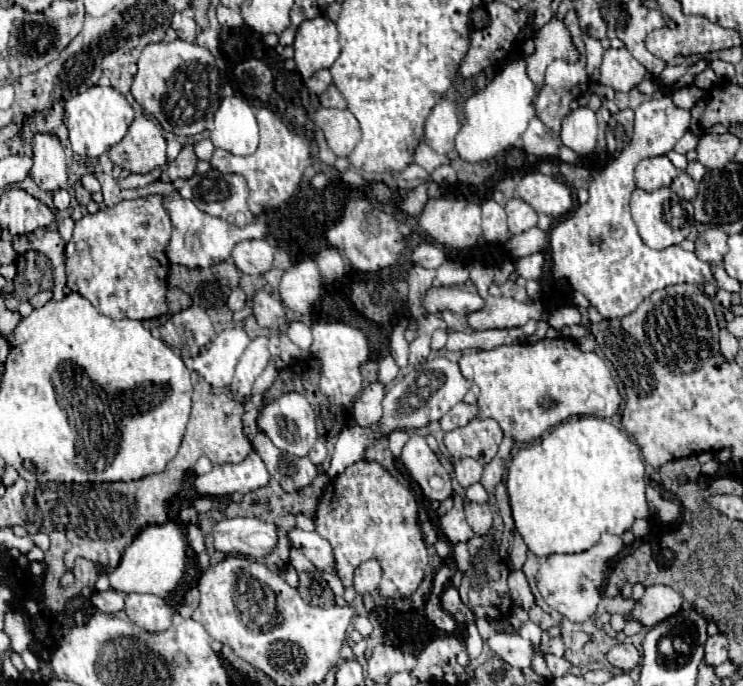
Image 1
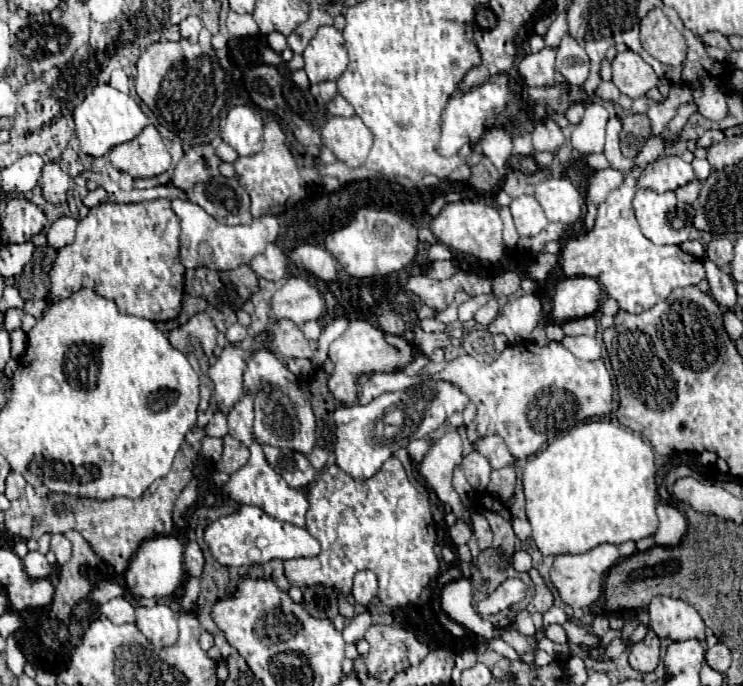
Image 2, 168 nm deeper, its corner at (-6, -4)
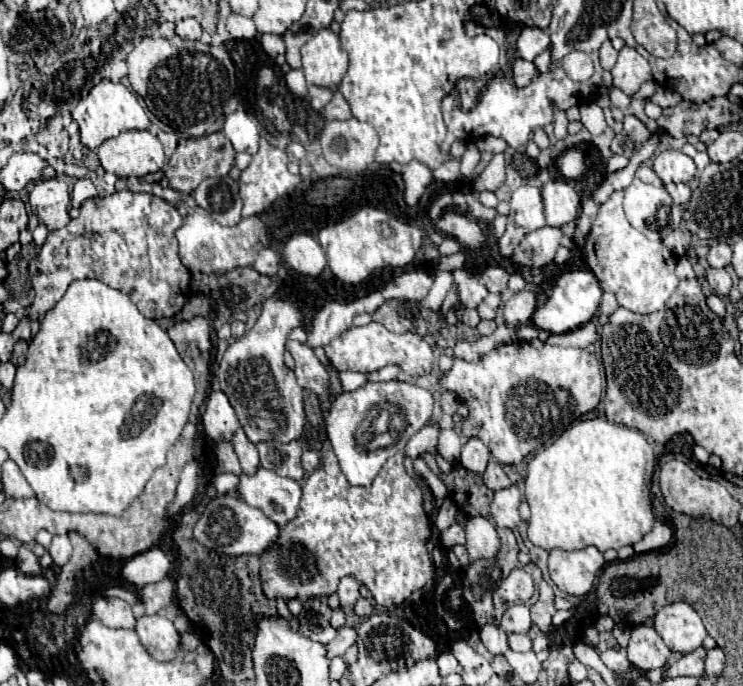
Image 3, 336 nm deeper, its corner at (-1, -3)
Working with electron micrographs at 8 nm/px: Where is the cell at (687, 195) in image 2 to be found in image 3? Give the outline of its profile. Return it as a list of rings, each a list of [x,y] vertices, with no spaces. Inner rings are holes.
[[[684,183],[670,185],[670,187],[668,187],[668,193],[672,195],[674,203],[678,203],[678,205],[686,205],[688,199],[690,199],[690,189],[688,189],[688,185],[684,185]]]

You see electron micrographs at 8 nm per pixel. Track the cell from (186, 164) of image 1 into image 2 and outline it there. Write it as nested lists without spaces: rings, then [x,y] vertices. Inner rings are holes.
[[[209,144],[203,146],[193,146],[185,156],[179,160],[171,184],[181,188],[181,190],[191,190],[199,182],[207,182],[209,178],[217,176],[219,170],[219,158],[215,156],[213,148]]]

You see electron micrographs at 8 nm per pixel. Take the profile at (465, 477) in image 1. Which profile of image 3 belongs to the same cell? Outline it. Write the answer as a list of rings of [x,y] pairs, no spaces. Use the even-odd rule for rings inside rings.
[[[470,437],[466,441],[466,445],[462,447],[462,455],[460,455],[460,465],[472,473],[484,473],[486,465],[488,465],[488,459],[490,459],[490,451],[488,447],[476,439],[476,437]]]

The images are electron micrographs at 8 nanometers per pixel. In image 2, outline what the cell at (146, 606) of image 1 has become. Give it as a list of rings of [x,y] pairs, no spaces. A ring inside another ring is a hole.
[[[165,604],[155,606],[137,606],[137,628],[145,634],[149,642],[153,642],[157,648],[171,646],[177,640],[177,614]]]

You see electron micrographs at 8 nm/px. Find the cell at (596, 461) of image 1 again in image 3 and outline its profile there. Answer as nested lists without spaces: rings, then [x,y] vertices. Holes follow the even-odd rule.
[[[606,419],[575,421],[560,436],[548,442],[543,449],[528,461],[526,475],[526,501],[532,517],[528,521],[528,539],[550,551],[564,549],[574,551],[582,547],[598,547],[598,551],[620,549],[640,541],[652,531],[654,513],[650,499],[650,481],[654,473],[656,457],[646,437],[626,425],[616,425]]]

